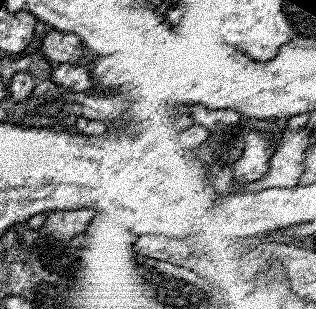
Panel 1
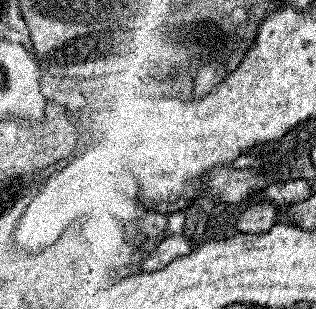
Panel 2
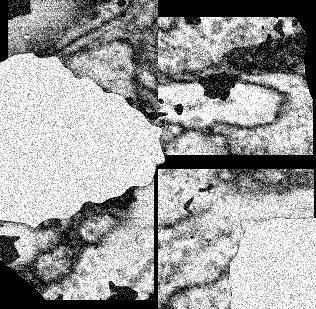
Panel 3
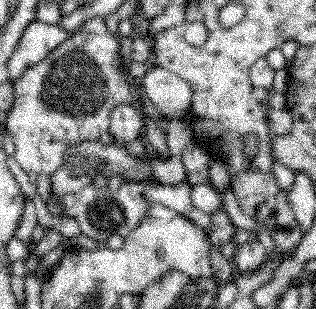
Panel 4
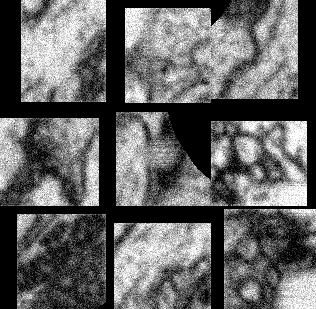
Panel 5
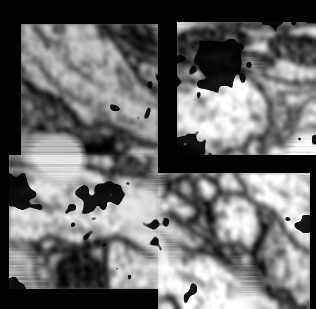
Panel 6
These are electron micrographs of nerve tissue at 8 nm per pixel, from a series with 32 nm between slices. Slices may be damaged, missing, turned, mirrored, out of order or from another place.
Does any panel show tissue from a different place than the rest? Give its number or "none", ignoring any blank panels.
4

